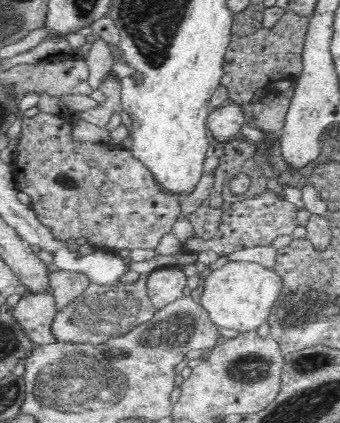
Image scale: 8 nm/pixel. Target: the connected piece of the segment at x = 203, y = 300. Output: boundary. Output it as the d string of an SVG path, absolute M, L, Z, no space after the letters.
M231 259L215 269L204 280L199 293L200 303L207 308L211 320L217 327L235 331L255 331L260 325L267 322L275 300L281 294L281 275L274 269L263 267L253 261Z

